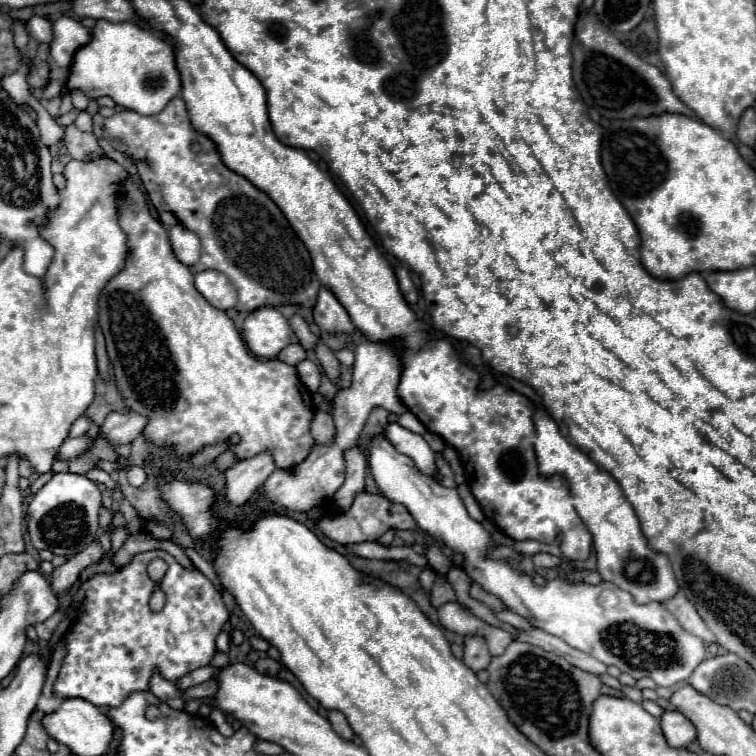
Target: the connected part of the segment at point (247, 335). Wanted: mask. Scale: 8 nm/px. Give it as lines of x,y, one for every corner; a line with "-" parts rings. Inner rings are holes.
261,307
247,315
243,339
255,357
273,359
291,343
291,327
275,307

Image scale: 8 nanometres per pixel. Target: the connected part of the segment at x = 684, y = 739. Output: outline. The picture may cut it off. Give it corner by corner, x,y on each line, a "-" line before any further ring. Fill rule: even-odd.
665,711
661,715
661,729
671,747
687,747
697,737
693,723
679,711

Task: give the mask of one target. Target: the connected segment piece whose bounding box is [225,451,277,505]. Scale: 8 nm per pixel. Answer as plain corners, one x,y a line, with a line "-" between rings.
269,451
259,453
251,459
243,459
225,473
225,501
233,505
245,503
251,493
265,483
265,479
275,471
275,461

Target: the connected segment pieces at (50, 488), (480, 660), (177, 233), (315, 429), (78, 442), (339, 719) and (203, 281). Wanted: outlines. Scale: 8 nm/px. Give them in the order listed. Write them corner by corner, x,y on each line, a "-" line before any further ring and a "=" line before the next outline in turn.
55,473
33,497
27,509
27,531
31,545
41,549
51,549
55,555
75,555
85,549
97,533
97,515
101,507
101,493
97,485
85,475
75,473
=
465,635
463,637
465,641
465,647
463,647
463,661
469,669
473,671
481,671
481,669
487,669
489,661
491,661
491,653
487,649
487,643
483,637
479,635
=
177,223
175,227
169,229
169,241
171,241
171,247
173,247
175,257
181,263
195,265
199,261
201,243
199,243
199,237
193,231
189,231
181,223
=
315,409
313,421
311,421
311,435
317,443
329,443
333,439
333,419
331,413
=
87,435
67,437
67,439
63,441
63,445
59,447
55,459
63,459
63,461
77,459
77,457
81,457
83,453
87,453
87,451
93,447
93,443
95,443
95,439
91,439
91,437
87,437
=
329,711
329,723
333,723
333,731
343,739
353,739
353,731
341,711
=
201,271
195,275
197,291
217,309
227,311
237,303
237,289
221,271

